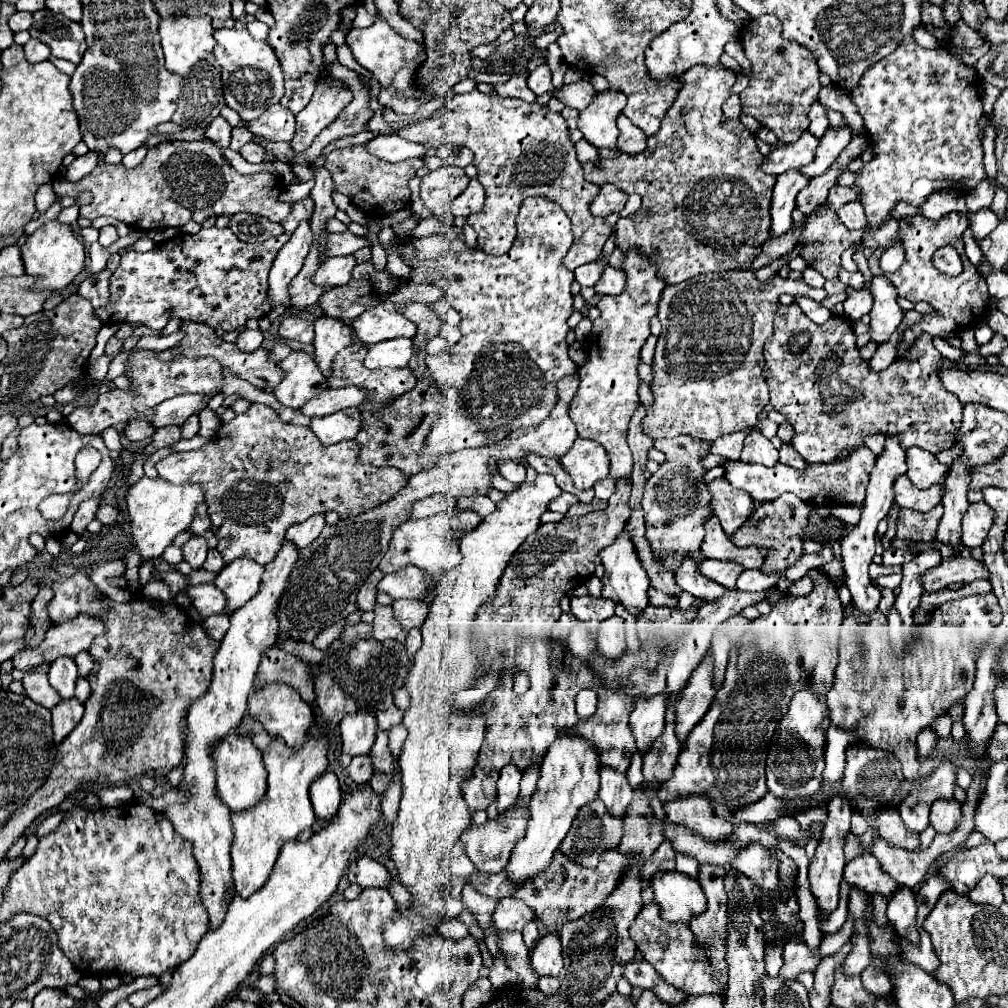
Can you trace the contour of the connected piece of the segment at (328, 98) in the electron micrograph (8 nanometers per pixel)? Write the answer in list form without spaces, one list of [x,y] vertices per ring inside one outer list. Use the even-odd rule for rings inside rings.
[[[325,80],[325,84],[317,86],[307,108],[295,116],[297,132],[291,142],[293,150],[297,154],[305,152],[311,146],[313,138],[339,116],[339,112],[351,102],[351,98],[351,92],[345,90],[339,82]]]

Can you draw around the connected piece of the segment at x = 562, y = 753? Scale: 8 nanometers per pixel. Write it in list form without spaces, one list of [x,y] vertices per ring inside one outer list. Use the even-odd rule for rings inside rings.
[[[557,736],[541,764],[541,778],[537,782],[529,806],[531,820],[527,824],[527,834],[515,844],[509,864],[505,868],[509,880],[523,884],[527,878],[537,876],[549,866],[555,850],[559,848],[567,830],[571,828],[579,808],[583,804],[589,804],[589,800],[597,798],[597,784],[599,764],[597,750],[593,748],[593,744],[589,744],[589,740],[581,740],[581,736]]]

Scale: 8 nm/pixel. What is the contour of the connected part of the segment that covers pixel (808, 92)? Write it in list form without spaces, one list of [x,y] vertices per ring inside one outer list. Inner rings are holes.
[[[761,16],[745,22],[739,28],[739,38],[743,52],[751,62],[749,86],[739,94],[743,114],[753,116],[763,128],[773,130],[779,142],[797,142],[809,126],[807,112],[821,90],[817,60],[813,60],[813,54],[807,48],[781,36],[781,22],[775,16]]]

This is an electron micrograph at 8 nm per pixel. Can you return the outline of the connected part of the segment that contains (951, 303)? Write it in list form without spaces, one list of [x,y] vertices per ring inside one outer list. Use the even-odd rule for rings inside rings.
[[[949,212],[945,214],[941,220],[929,220],[925,216],[905,216],[899,220],[899,238],[901,242],[905,244],[905,262],[901,264],[901,268],[893,274],[885,274],[879,266],[879,258],[881,258],[881,252],[873,252],[873,256],[869,258],[869,268],[875,276],[885,276],[893,282],[893,286],[899,290],[899,296],[911,300],[911,302],[919,302],[919,300],[925,300],[929,302],[931,306],[935,306],[941,316],[923,316],[923,320],[909,328],[905,334],[903,334],[903,340],[899,344],[899,356],[903,356],[909,346],[913,344],[913,340],[923,334],[923,332],[929,332],[931,336],[941,336],[945,338],[949,332],[955,332],[955,330],[969,330],[973,326],[977,326],[981,320],[983,320],[983,314],[991,302],[989,298],[989,292],[987,292],[987,282],[981,274],[977,274],[975,266],[969,262],[969,258],[965,256],[965,244],[961,240],[963,236],[963,230],[969,226],[969,220],[963,212]],[[943,244],[951,244],[957,248],[959,256],[963,258],[963,272],[955,278],[951,276],[943,276],[941,272],[937,272],[931,264],[931,256],[933,252],[943,246]]]

